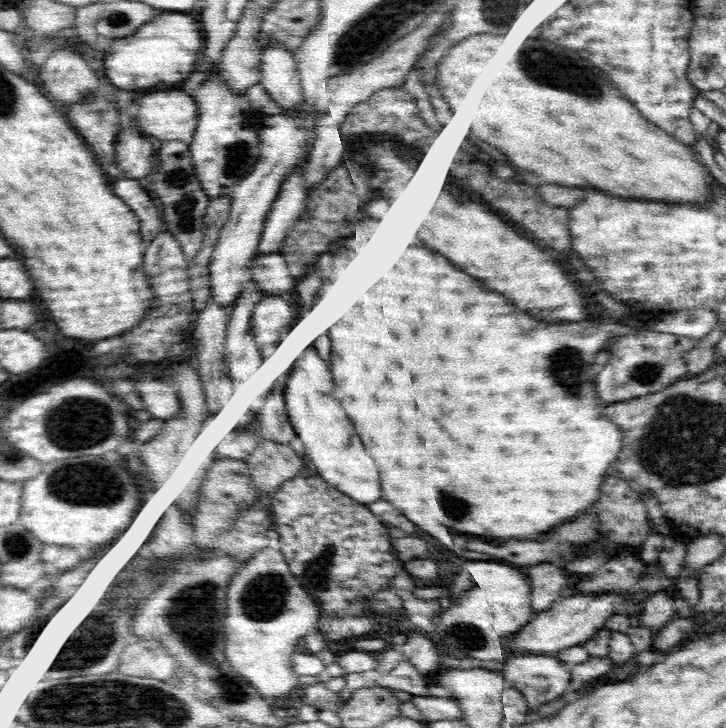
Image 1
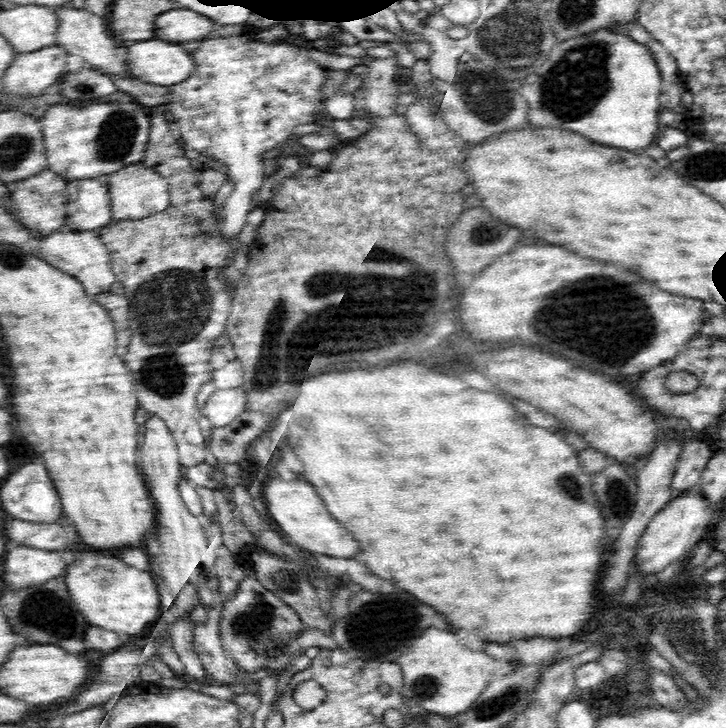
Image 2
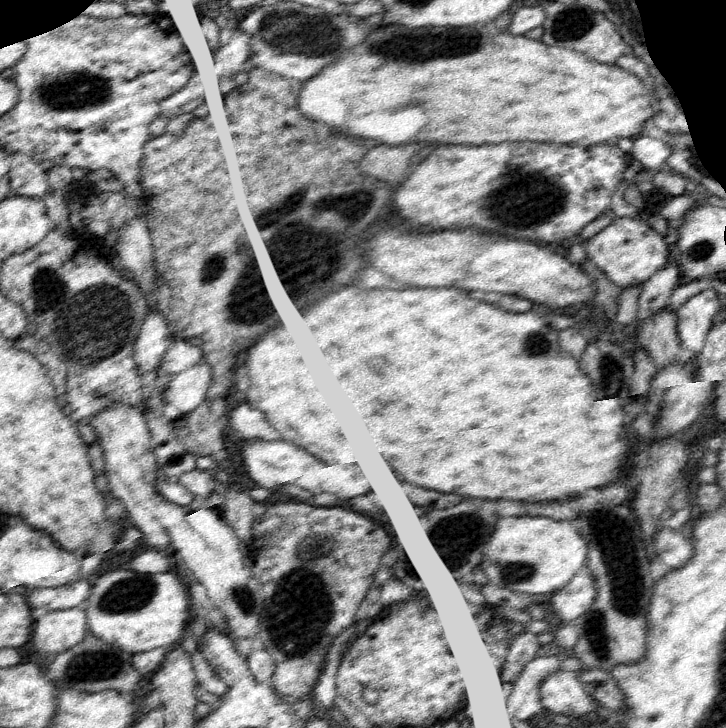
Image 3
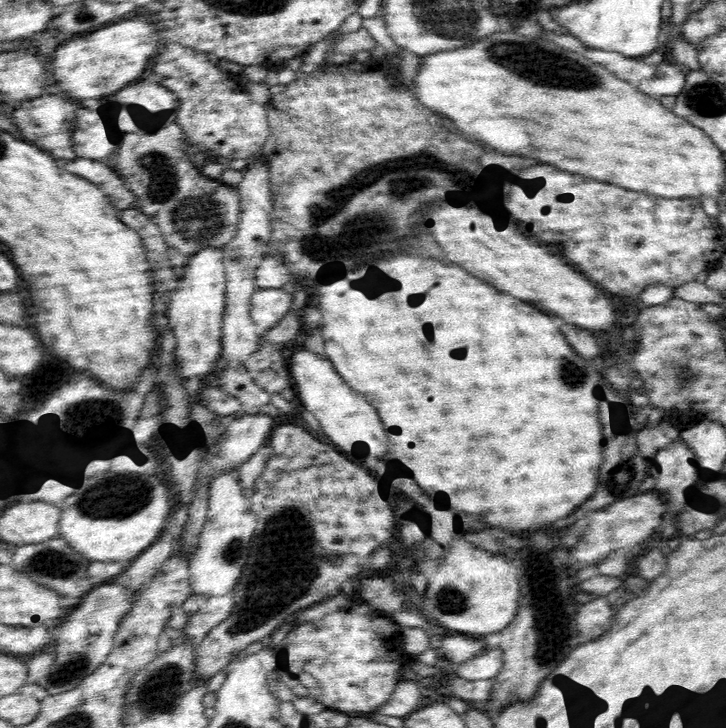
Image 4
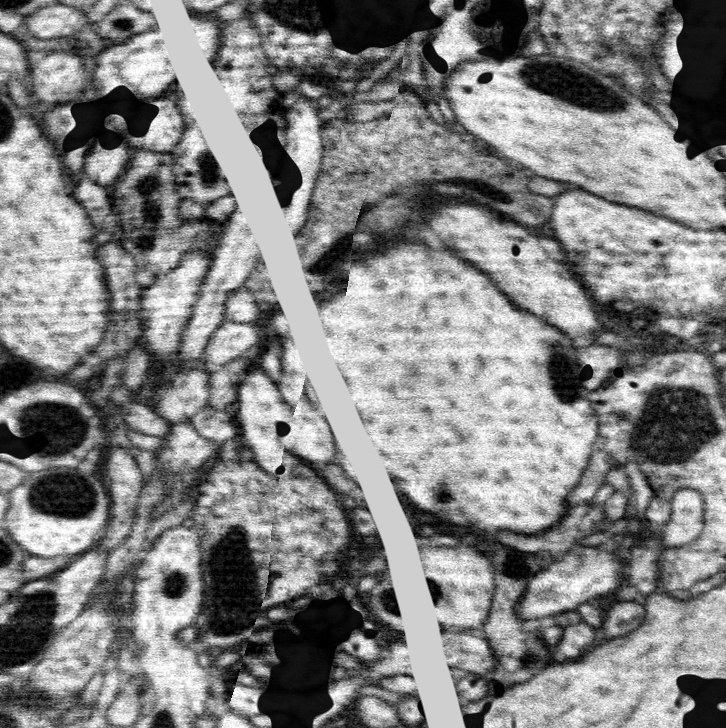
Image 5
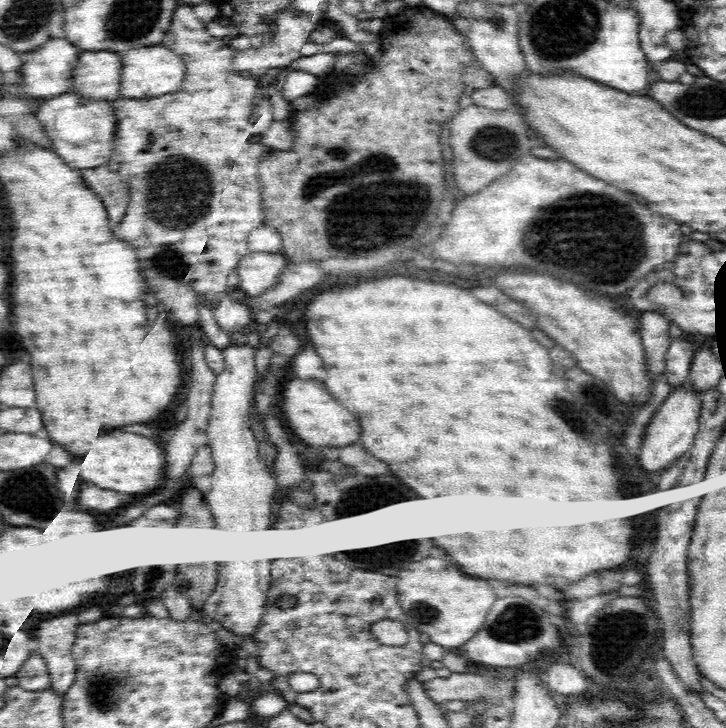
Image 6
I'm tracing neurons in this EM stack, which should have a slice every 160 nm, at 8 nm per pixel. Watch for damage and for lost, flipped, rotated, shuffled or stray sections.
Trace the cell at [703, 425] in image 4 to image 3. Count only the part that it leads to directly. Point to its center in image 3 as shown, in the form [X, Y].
[695, 319]

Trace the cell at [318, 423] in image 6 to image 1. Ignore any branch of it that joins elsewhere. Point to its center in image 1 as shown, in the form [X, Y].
[332, 444]

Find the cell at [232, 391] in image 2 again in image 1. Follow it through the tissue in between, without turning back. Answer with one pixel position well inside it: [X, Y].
[272, 314]

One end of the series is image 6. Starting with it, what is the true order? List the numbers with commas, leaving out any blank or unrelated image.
6, 2, 3, 4, 5, 1

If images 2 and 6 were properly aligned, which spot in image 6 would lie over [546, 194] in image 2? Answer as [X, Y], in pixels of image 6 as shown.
[550, 113]

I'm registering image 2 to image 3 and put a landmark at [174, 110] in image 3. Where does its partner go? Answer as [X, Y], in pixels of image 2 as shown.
[306, 141]

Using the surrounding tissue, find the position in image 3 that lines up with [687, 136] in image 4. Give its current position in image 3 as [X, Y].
[570, 70]

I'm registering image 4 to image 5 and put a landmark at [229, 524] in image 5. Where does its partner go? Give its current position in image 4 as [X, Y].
[289, 490]

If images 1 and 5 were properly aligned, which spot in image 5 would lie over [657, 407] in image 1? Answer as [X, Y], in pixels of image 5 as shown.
[636, 396]

